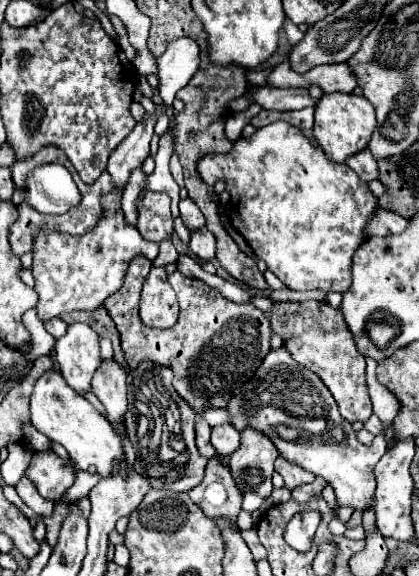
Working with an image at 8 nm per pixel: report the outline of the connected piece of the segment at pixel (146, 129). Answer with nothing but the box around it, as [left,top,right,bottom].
[106,103,168,187]

